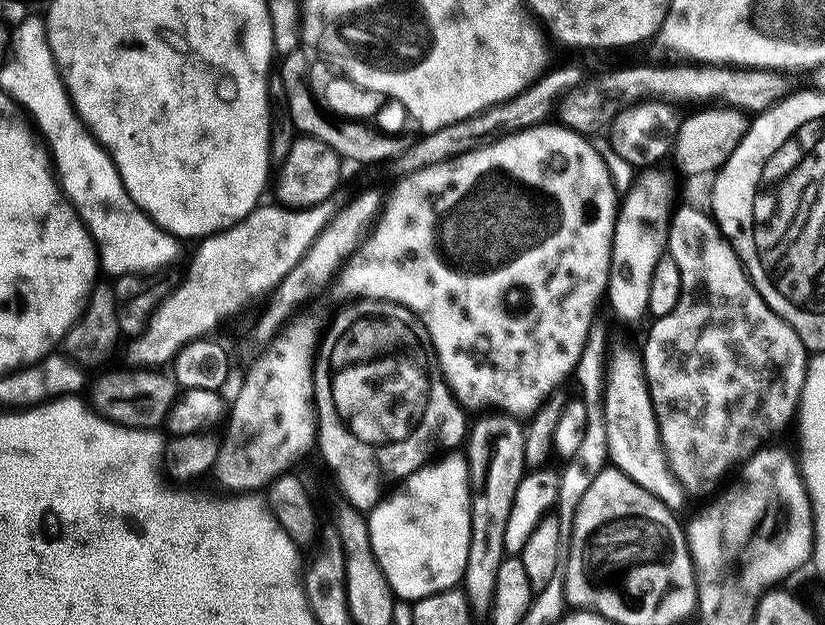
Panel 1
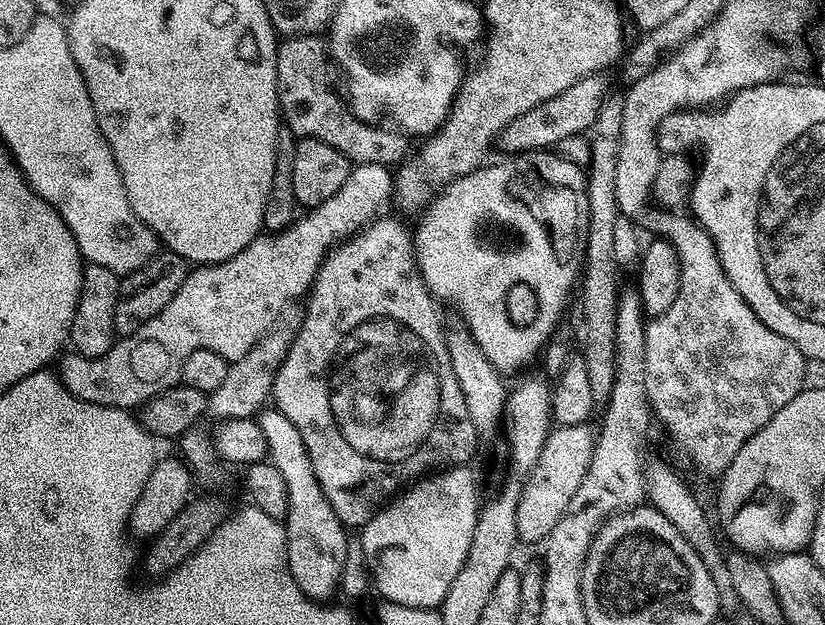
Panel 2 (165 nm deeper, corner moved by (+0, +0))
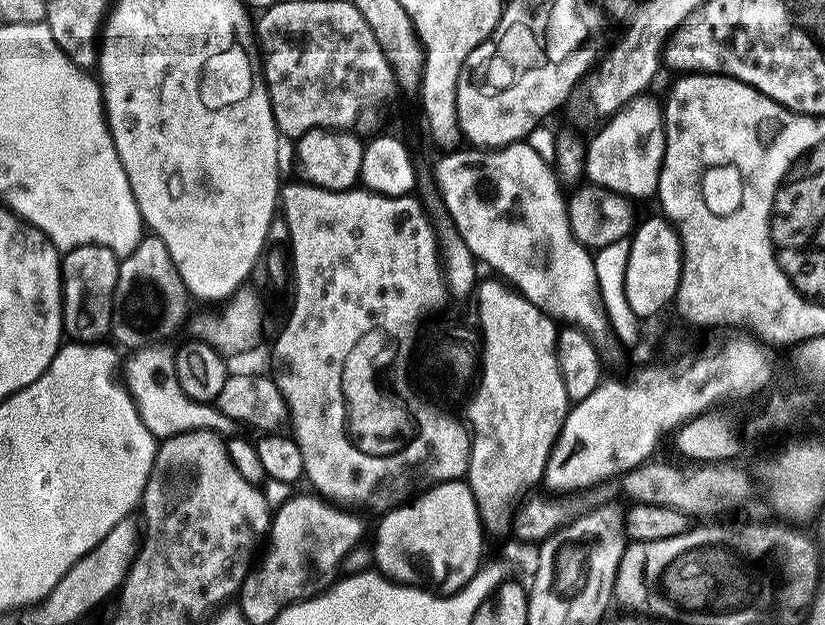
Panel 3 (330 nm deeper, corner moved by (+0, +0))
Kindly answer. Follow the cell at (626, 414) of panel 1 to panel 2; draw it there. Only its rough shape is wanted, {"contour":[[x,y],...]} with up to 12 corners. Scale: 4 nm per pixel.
{"contour":[[656,460],[651,507],[668,518],[728,598],[736,591],[719,537],[688,484]]}

